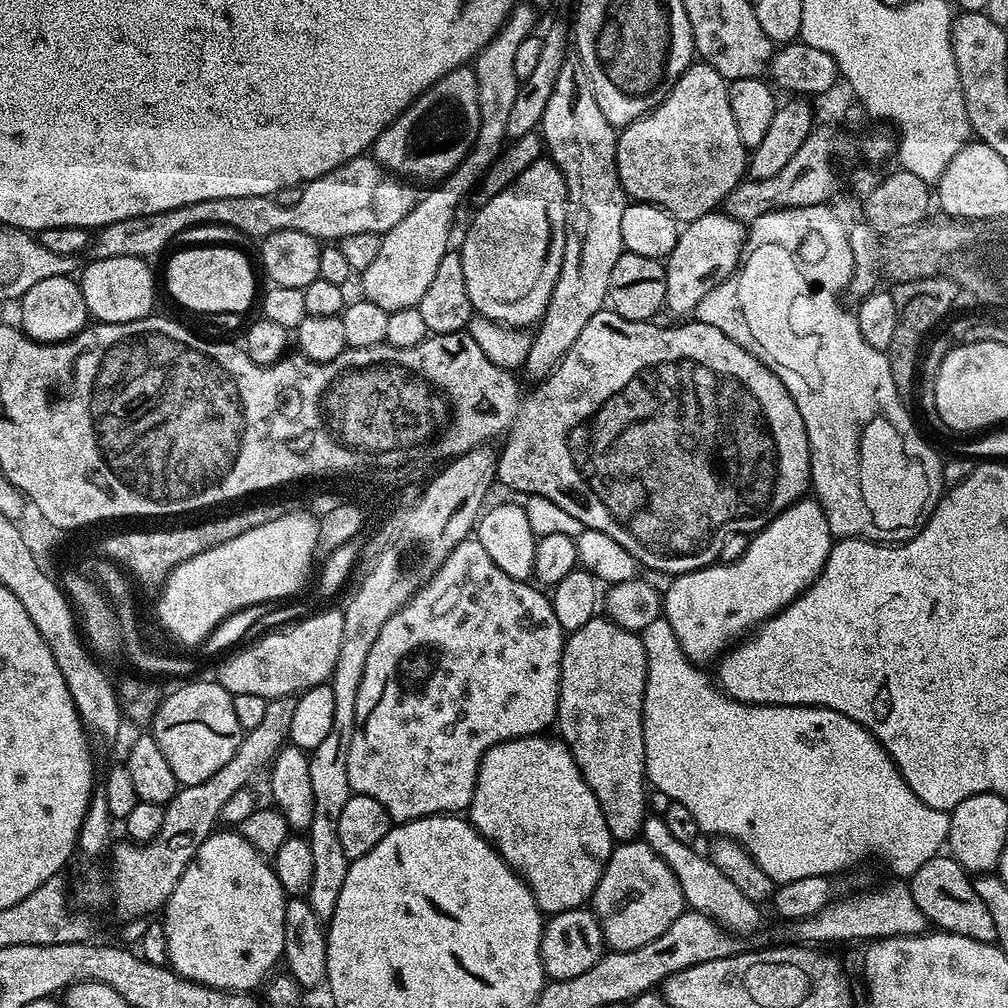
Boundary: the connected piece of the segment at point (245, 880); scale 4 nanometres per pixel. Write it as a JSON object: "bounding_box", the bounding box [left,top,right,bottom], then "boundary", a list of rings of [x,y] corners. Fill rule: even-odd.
{"bounding_box":[162,830,289,993],"boundary":[[[223,830],[213,832],[212,835],[206,838],[206,842],[202,842],[202,846],[198,846],[198,854],[194,854],[190,866],[186,866],[182,878],[178,878],[178,886],[174,886],[167,904],[162,909],[162,923],[166,930],[166,942],[168,943],[168,964],[172,971],[178,975],[185,976],[187,980],[193,980],[207,988],[217,988],[220,992],[251,993],[256,990],[252,988],[258,987],[260,983],[263,985],[269,979],[268,971],[275,964],[279,965],[281,963],[284,955],[284,927],[286,926],[286,906],[289,897],[282,890],[282,882],[278,882],[276,869],[269,863],[266,856],[260,853],[247,838],[240,835],[239,831],[224,831],[228,832],[223,832]]]}

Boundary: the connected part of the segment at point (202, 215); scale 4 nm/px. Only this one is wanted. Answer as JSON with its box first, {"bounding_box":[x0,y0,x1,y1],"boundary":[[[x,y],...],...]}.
{"bounding_box":[90,154,418,259],"boundary":[[[365,154],[347,160],[342,166],[330,170],[317,180],[303,185],[302,198],[294,206],[284,206],[277,202],[275,196],[239,196],[238,198],[206,198],[206,202],[194,202],[190,206],[178,206],[174,210],[162,210],[162,214],[142,214],[138,218],[126,218],[122,222],[110,222],[95,233],[90,244],[91,259],[102,258],[134,258],[143,256],[153,258],[171,240],[179,238],[183,232],[196,228],[199,224],[217,224],[220,228],[233,228],[244,236],[253,236],[256,242],[270,234],[278,234],[278,230],[302,230],[302,234],[310,234],[321,242],[339,242],[350,234],[381,234],[389,232],[402,218],[406,218],[414,210],[418,201],[418,193],[407,179],[401,178],[383,168],[371,155]]]}

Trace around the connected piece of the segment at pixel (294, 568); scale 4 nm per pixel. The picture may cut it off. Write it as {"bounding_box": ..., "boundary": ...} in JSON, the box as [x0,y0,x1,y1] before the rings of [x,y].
{"bounding_box":[156,510,320,645],"boundary":[[[286,510],[282,518],[274,522],[266,522],[262,526],[254,526],[254,530],[246,530],[238,538],[230,542],[222,542],[210,550],[202,550],[202,554],[194,554],[194,558],[186,558],[186,562],[178,565],[162,581],[164,589],[156,600],[156,616],[160,624],[180,644],[203,645],[204,641],[216,626],[228,616],[244,607],[258,603],[279,602],[295,592],[300,592],[313,579],[312,559],[320,548],[320,520],[311,511],[292,512]]]}

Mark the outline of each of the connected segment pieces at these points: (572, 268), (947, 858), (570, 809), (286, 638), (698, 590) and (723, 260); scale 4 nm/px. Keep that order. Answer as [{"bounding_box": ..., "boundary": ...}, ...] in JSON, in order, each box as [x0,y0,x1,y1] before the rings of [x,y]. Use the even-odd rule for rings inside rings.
[{"bounding_box":[522,58,630,382],"boundary":[[[579,58],[565,59],[564,65],[558,70],[558,82],[554,82],[554,94],[550,94],[550,102],[546,102],[546,114],[542,114],[538,132],[543,137],[543,147],[547,155],[552,163],[558,166],[566,182],[568,229],[562,270],[558,274],[558,282],[554,286],[550,306],[532,336],[532,345],[526,354],[526,362],[522,369],[523,375],[528,375],[532,382],[546,379],[560,365],[562,358],[566,358],[570,346],[574,346],[578,334],[582,334],[586,322],[590,322],[594,314],[605,311],[610,290],[610,274],[618,258],[625,252],[622,242],[622,210],[626,210],[630,202],[618,178],[617,129],[610,122],[606,122],[606,114],[602,114],[598,106],[598,98],[594,98],[594,86],[590,86],[590,78]]]},{"bounding_box":[910,854,996,944],"boundary":[[[941,854],[918,866],[910,878],[910,887],[914,902],[918,902],[918,910],[922,910],[933,929],[991,944],[996,939],[994,918],[990,918],[990,910],[986,910],[986,902],[978,898],[978,890],[974,890],[972,881],[973,877],[951,854]]]},{"bounding_box":[466,734,614,914],"boundary":[[[544,734],[520,736],[516,740],[507,740],[502,744],[495,744],[482,758],[480,769],[478,770],[478,778],[474,786],[474,798],[466,810],[466,816],[467,819],[472,821],[473,826],[495,846],[502,859],[528,883],[528,888],[534,894],[540,911],[545,914],[555,914],[585,907],[591,901],[594,890],[604,873],[606,862],[612,853],[614,841],[610,830],[606,826],[606,818],[602,818],[602,806],[598,806],[598,798],[594,798],[590,786],[586,786],[586,778],[582,778],[582,774],[574,762],[570,750],[565,746],[563,740],[559,738],[547,740],[546,737],[547,735]]]},{"bounding_box":[214,607,344,701],"boundary":[[[337,607],[329,612],[316,612],[289,628],[268,632],[257,644],[233,651],[228,657],[233,656],[214,673],[215,679],[232,697],[258,694],[266,701],[296,696],[308,688],[327,684],[336,669],[338,652],[342,650],[343,621],[344,613]]]},{"bounding_box":[666,498,834,666],"boundary":[[[801,498],[786,510],[782,510],[782,514],[775,516],[761,532],[755,533],[746,552],[737,561],[729,564],[717,562],[709,564],[706,568],[671,577],[672,585],[668,588],[668,594],[666,590],[667,603],[672,603],[676,612],[700,612],[700,616],[672,614],[667,617],[674,630],[674,638],[678,638],[678,646],[684,651],[686,658],[697,666],[707,665],[707,660],[715,661],[741,638],[747,637],[764,621],[798,599],[800,593],[806,591],[818,578],[833,543],[834,537],[820,501],[815,498]]]},{"bounding_box":[664,210,746,318],"boundary":[[[722,210],[708,212],[702,218],[687,221],[680,229],[680,237],[674,246],[674,250],[666,257],[664,269],[666,270],[666,298],[664,299],[667,311],[672,311],[674,315],[680,316],[676,318],[688,318],[693,315],[698,306],[698,302],[702,302],[702,298],[706,294],[710,294],[710,290],[714,290],[714,286],[724,283],[726,280],[732,279],[741,259],[742,253],[746,248],[746,228],[739,220],[730,218]]]}]

